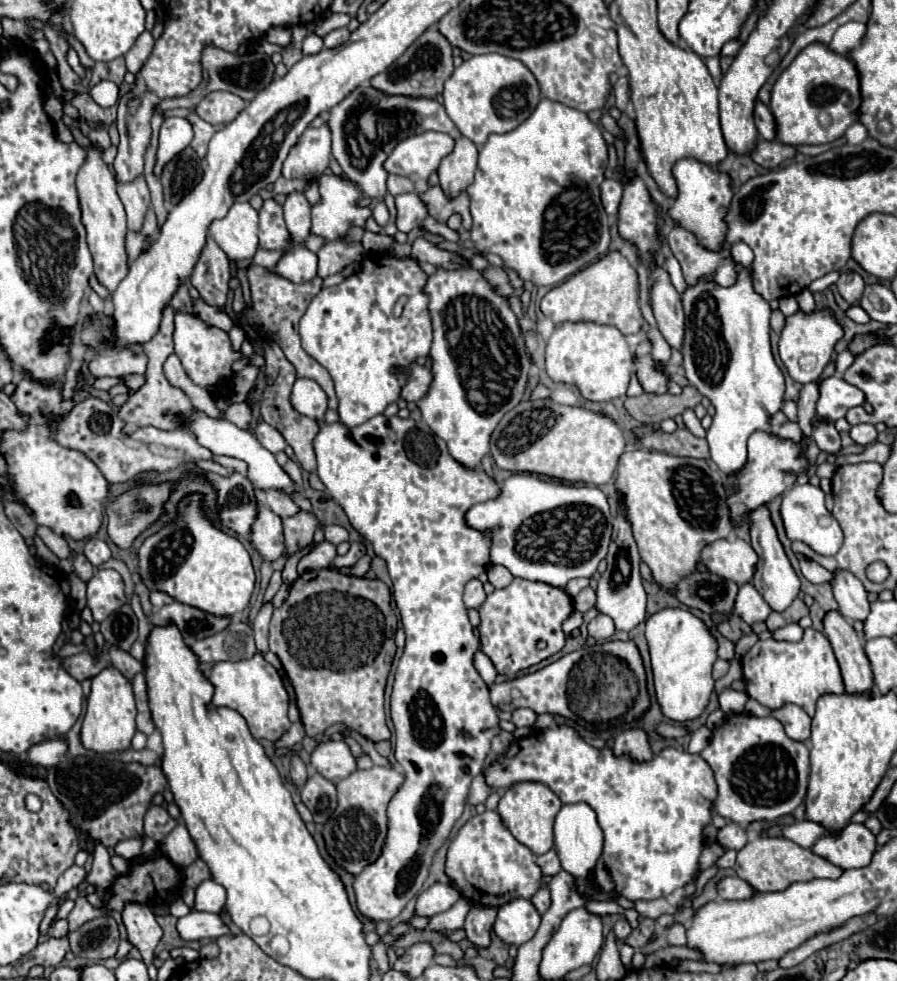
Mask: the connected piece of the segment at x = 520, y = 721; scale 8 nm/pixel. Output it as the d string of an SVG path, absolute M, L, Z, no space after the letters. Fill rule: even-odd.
M519 708L513 712L511 720L515 722L515 726L529 726L531 728L537 722L537 714L531 708Z

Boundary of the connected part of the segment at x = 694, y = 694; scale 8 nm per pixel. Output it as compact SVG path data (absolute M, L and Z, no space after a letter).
M663 608L647 618L645 638L651 652L657 700L663 714L677 722L697 718L713 692L711 668L717 660L717 638L701 618L681 608Z

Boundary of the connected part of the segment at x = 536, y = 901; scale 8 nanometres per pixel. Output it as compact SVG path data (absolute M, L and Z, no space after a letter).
M541 888L533 898L531 898L533 906L537 908L539 914L543 914L547 908L549 908L549 890L547 888Z

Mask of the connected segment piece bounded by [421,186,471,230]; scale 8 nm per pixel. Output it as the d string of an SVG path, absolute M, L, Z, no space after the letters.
M439 186L429 188L421 194L423 200L429 204L429 214L437 222L445 222L453 212L459 212L463 216L463 228L471 228L471 214L469 214L469 198L467 194L457 196L457 200L449 200Z

